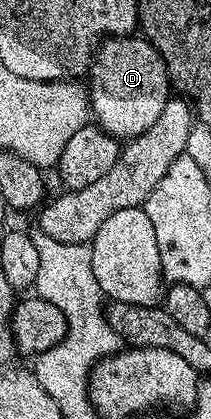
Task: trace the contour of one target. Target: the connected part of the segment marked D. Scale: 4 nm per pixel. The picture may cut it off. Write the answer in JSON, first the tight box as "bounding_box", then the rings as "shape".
{"bounding_box":[87,36,171,140],"shape":[[[110,36],[101,43],[93,60],[91,67],[91,75],[93,79],[88,79],[87,85],[89,87],[89,105],[91,107],[92,117],[95,119],[96,125],[100,126],[102,130],[106,130],[108,134],[112,134],[118,140],[128,140],[139,136],[147,128],[151,128],[151,124],[155,124],[155,120],[159,120],[159,114],[163,112],[163,108],[169,103],[171,97],[171,83],[169,81],[169,73],[165,70],[165,61],[162,60],[159,52],[150,42],[145,41],[141,36]]]}

